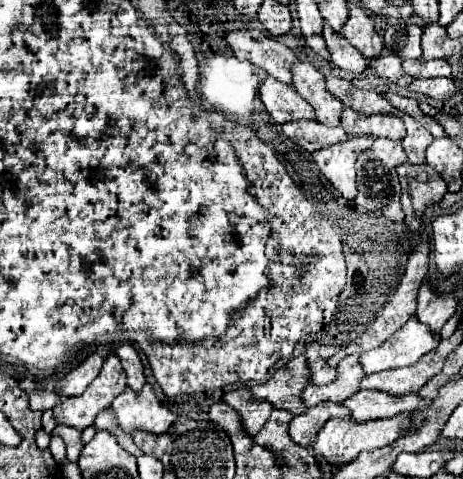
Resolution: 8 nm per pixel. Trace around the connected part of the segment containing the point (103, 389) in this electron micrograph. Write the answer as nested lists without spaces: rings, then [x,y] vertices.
[[[116,355],[106,357],[100,375],[78,397],[62,399],[52,411],[58,425],[84,431],[100,411],[110,409],[112,401],[126,389],[126,375]]]

